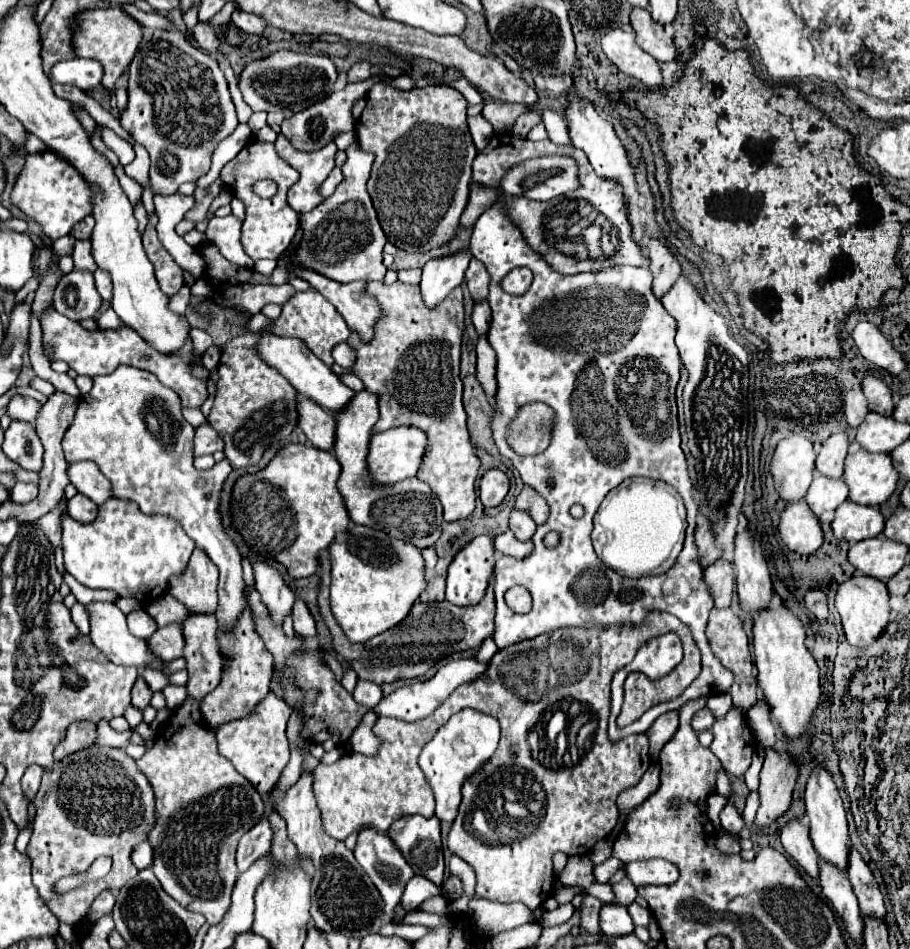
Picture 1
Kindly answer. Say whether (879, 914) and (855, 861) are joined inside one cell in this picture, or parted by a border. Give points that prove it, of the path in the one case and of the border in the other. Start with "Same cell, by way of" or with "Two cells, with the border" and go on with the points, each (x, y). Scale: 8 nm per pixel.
Same cell, by way of (867, 904), (856, 881)

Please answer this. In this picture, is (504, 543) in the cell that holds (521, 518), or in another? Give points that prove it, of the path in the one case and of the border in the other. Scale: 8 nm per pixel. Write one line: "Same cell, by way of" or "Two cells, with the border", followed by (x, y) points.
Two cells, with the border (509, 529), (514, 533), (516, 540), (519, 540), (520, 542), (527, 542), (528, 540), (531, 540)

